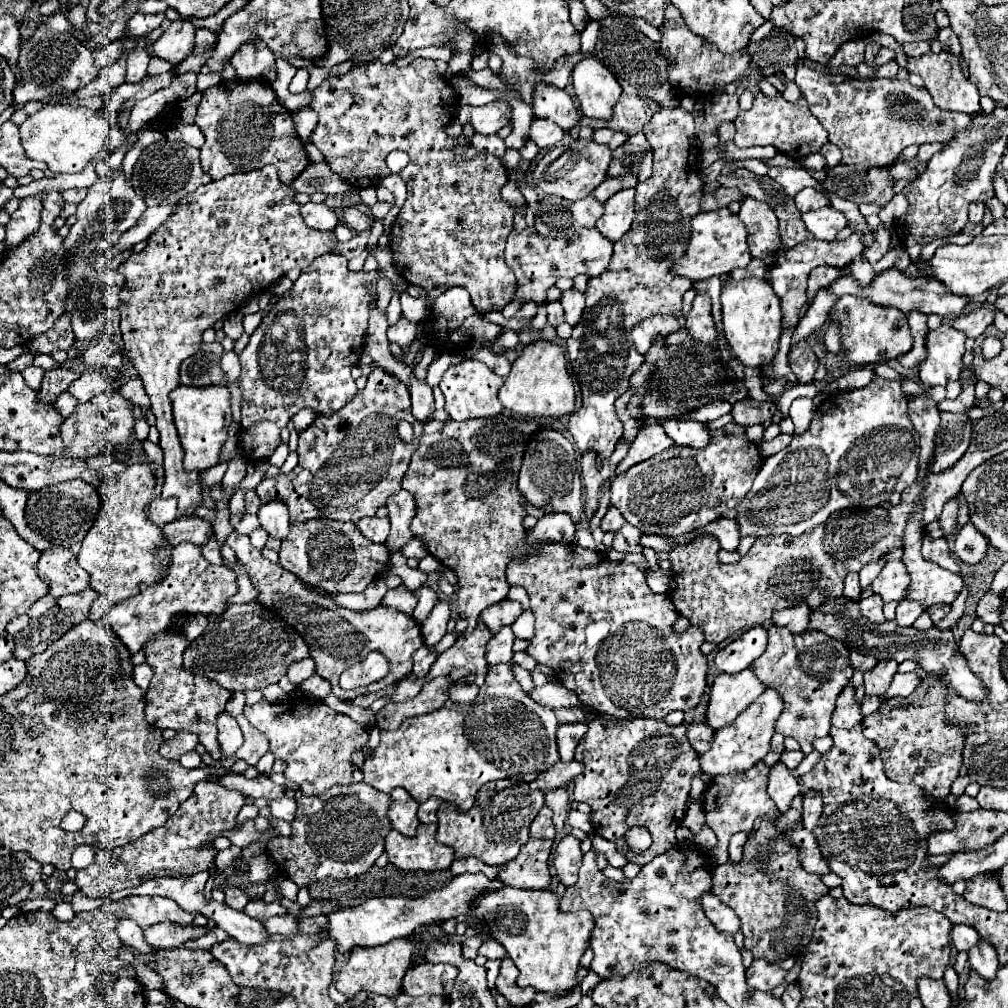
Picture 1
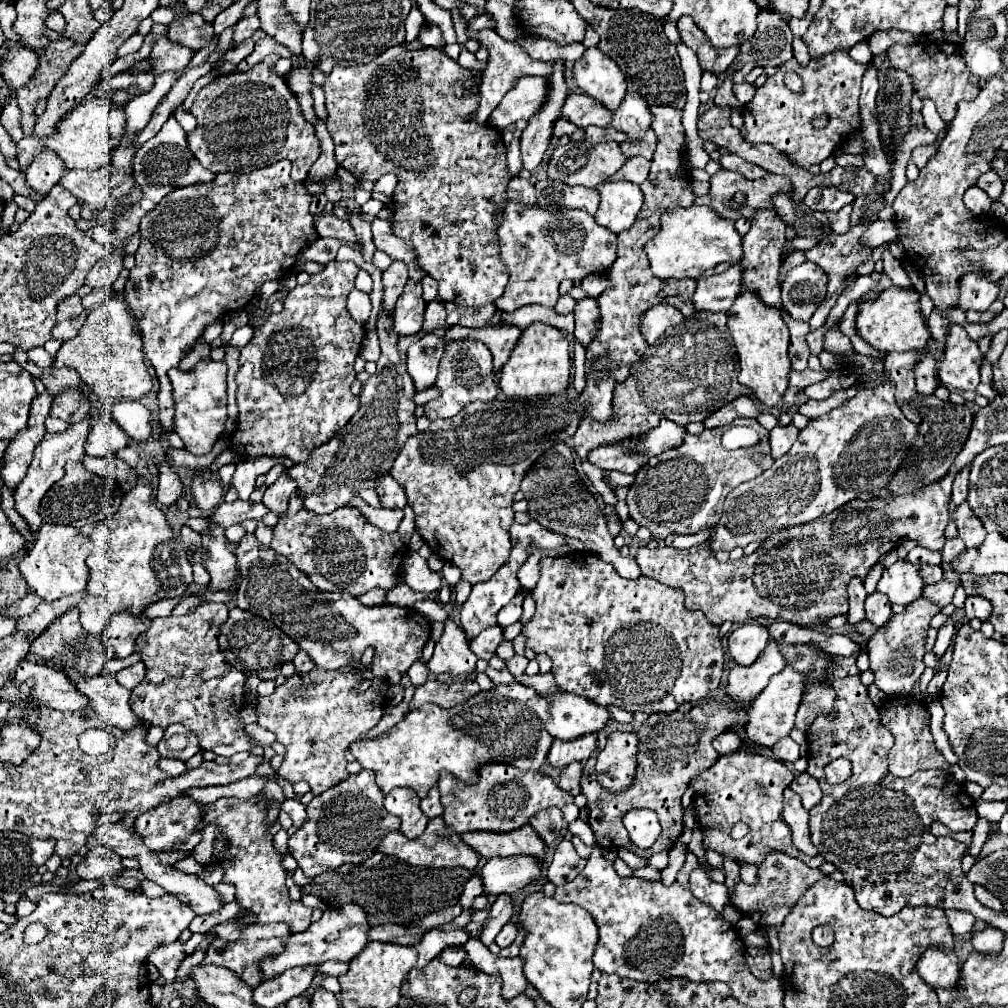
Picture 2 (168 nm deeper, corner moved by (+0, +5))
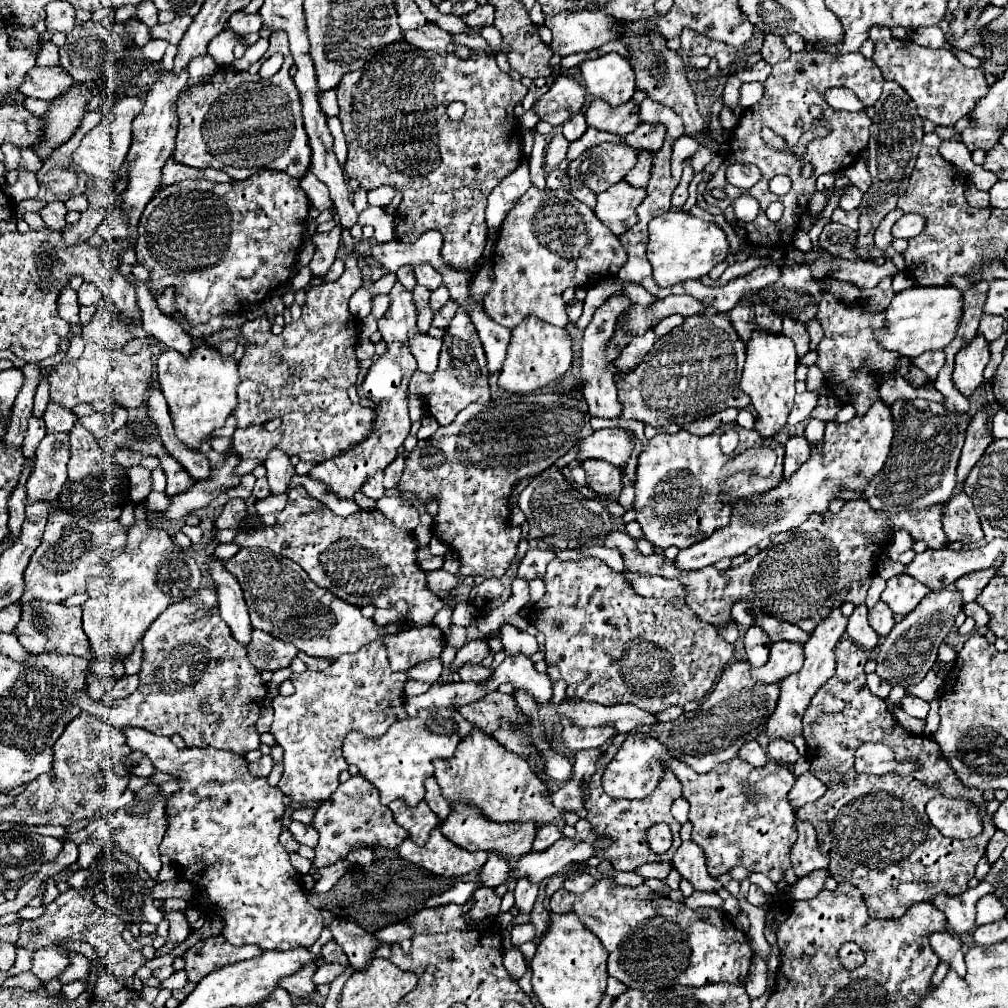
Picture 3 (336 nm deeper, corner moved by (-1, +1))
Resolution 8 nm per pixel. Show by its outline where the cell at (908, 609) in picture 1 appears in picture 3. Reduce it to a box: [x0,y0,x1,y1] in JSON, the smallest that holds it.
[956,556,1004,602]

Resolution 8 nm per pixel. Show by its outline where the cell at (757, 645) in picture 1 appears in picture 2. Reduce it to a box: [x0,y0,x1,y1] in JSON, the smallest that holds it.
[727,624,769,666]

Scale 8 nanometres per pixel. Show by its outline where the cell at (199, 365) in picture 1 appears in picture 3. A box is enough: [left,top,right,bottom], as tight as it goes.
[136,282,194,354]

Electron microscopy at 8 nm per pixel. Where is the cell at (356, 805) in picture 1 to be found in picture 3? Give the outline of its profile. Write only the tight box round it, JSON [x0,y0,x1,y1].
[312,776,408,868]

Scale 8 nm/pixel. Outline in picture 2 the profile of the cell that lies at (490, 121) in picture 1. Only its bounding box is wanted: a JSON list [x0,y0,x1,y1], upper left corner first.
[489,76,545,130]

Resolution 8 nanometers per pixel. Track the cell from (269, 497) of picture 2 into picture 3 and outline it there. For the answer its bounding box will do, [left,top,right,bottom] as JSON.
[264,450,294,494]

